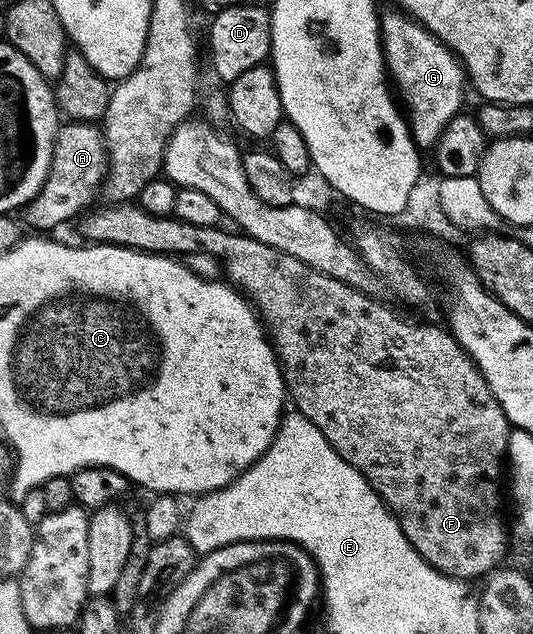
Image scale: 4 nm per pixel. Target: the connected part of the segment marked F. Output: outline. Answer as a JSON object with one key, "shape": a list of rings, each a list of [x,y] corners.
{"shape":[[[106,204],[100,210],[95,210],[96,208],[91,208],[86,211],[78,219],[77,225],[79,225],[79,234],[84,243],[87,244],[102,244],[105,246],[124,246],[130,250],[142,250],[145,254],[165,254],[168,256],[186,256],[188,254],[208,254],[214,258],[218,258],[219,265],[221,267],[222,273],[225,275],[226,281],[230,285],[234,286],[236,290],[242,292],[247,301],[255,307],[260,322],[263,323],[266,331],[267,337],[270,338],[272,346],[275,347],[275,357],[279,360],[279,368],[283,372],[283,384],[285,387],[286,397],[289,399],[298,413],[304,414],[310,422],[317,424],[317,432],[321,432],[321,436],[325,436],[325,440],[330,446],[332,446],[337,452],[337,456],[341,456],[346,460],[349,465],[353,468],[357,468],[361,473],[363,473],[363,478],[367,483],[375,489],[377,496],[386,505],[387,509],[391,511],[391,515],[397,520],[397,524],[401,528],[401,532],[405,532],[405,540],[409,540],[409,544],[413,544],[415,551],[421,555],[422,558],[426,560],[430,566],[437,568],[442,574],[447,574],[451,578],[461,578],[464,580],[472,580],[471,578],[482,579],[484,576],[490,575],[492,571],[500,565],[499,562],[503,558],[503,553],[507,550],[507,526],[503,523],[503,518],[499,515],[499,509],[503,506],[503,498],[499,495],[499,477],[504,477],[505,474],[505,455],[507,452],[507,441],[510,438],[512,432],[512,425],[507,421],[505,412],[501,408],[501,404],[497,404],[497,396],[493,396],[493,392],[489,388],[489,384],[485,380],[485,376],[479,371],[475,366],[475,362],[470,356],[467,355],[463,350],[463,345],[456,340],[454,334],[451,333],[450,329],[444,328],[442,325],[439,326],[422,326],[419,322],[410,322],[407,318],[402,318],[395,310],[390,310],[383,302],[378,302],[378,297],[372,296],[370,294],[363,294],[357,288],[353,288],[349,284],[345,284],[341,280],[333,280],[333,276],[325,276],[321,272],[317,272],[313,268],[309,268],[309,264],[305,264],[301,260],[297,260],[297,256],[289,256],[289,252],[281,252],[277,248],[269,248],[269,244],[261,244],[256,238],[249,238],[246,234],[242,232],[234,232],[235,234],[230,234],[229,231],[223,230],[222,225],[218,226],[198,226],[197,224],[189,224],[185,220],[176,218],[174,216],[153,216],[151,212],[145,212],[145,208],[141,208],[138,204]]]}

